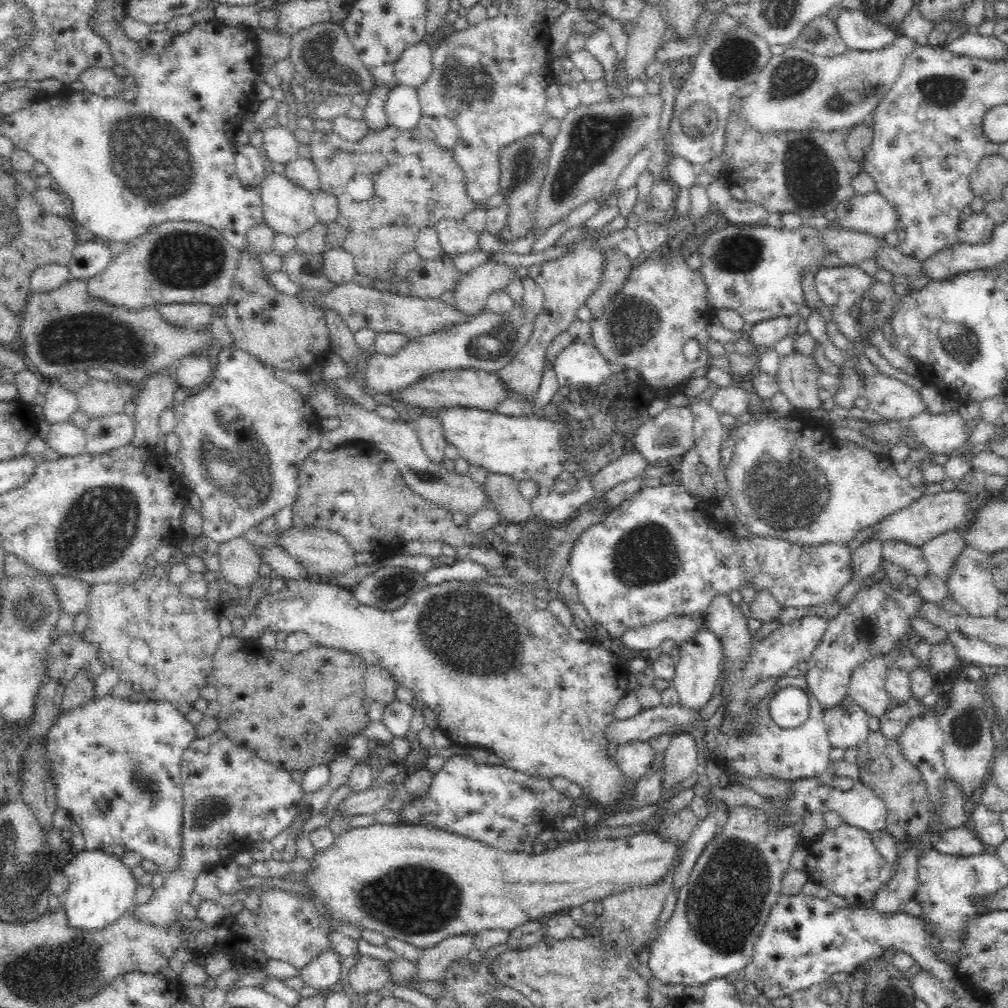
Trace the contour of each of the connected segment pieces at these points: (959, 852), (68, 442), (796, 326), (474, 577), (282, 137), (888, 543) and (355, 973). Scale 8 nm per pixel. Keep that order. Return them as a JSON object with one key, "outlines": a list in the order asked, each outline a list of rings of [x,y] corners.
{"outlines":[[[[966,827],[950,828],[938,834],[933,849],[948,856],[972,856],[982,852],[982,841]]],[[[66,421],[51,425],[45,442],[63,456],[70,457],[83,454],[87,440],[84,430]]],[[[797,314],[780,316],[754,323],[749,332],[750,344],[758,348],[774,348],[788,333],[796,335],[803,329],[803,322]]],[[[466,556],[462,560],[447,565],[438,565],[424,573],[427,584],[438,584],[449,580],[458,582],[473,582],[492,578],[492,574],[484,565]]],[[[276,124],[263,128],[264,145],[263,149],[268,153],[268,157],[273,163],[282,168],[292,160],[298,158],[299,141],[294,133],[285,126]]],[[[888,539],[882,543],[881,555],[884,559],[899,564],[910,572],[916,574],[917,578],[927,572],[927,562],[921,547],[908,544],[900,539]]],[[[360,956],[359,963],[349,970],[349,981],[355,992],[366,994],[370,990],[378,991],[385,986],[390,980],[390,965],[388,964],[388,961],[377,959],[376,957]]]]}

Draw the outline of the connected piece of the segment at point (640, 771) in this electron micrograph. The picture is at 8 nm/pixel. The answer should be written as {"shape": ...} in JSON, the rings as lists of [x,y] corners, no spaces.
{"shape":[[[648,742],[627,743],[618,747],[614,762],[625,778],[633,783],[652,768],[656,753]]]}

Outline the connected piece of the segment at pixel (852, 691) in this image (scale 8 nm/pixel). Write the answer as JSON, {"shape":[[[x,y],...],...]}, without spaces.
{"shape":[[[874,656],[868,660],[854,670],[847,688],[847,694],[870,718],[879,719],[890,710],[890,704],[893,702],[886,690],[886,661],[887,658],[882,656]]]}

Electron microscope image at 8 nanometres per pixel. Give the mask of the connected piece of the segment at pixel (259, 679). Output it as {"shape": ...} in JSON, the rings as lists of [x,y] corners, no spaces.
{"shape":[[[223,638],[214,654],[213,671],[210,672],[217,690],[219,729],[237,746],[288,772],[302,770],[305,773],[312,766],[329,764],[344,754],[344,744],[350,738],[368,726],[366,713],[370,700],[363,692],[366,668],[360,657],[318,644],[294,654],[285,649],[252,649],[244,639]]]}

